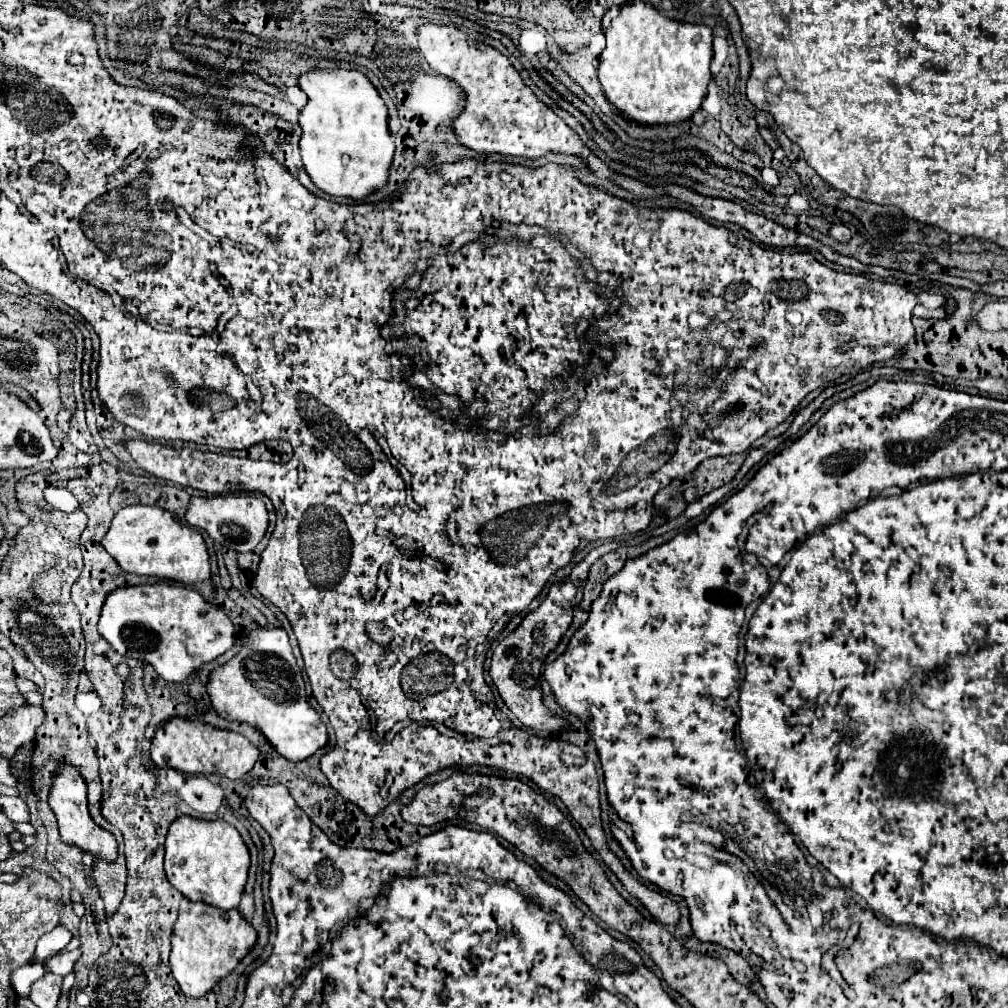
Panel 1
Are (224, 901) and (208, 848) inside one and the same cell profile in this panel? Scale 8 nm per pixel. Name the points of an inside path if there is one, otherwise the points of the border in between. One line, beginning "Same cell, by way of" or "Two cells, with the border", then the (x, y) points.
Same cell, by way of (217, 877)

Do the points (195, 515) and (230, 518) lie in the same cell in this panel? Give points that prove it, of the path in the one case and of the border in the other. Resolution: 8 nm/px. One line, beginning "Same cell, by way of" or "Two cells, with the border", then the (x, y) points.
Same cell, by way of (213, 517)

